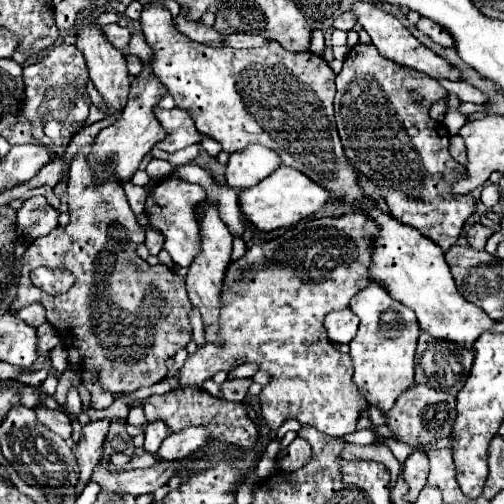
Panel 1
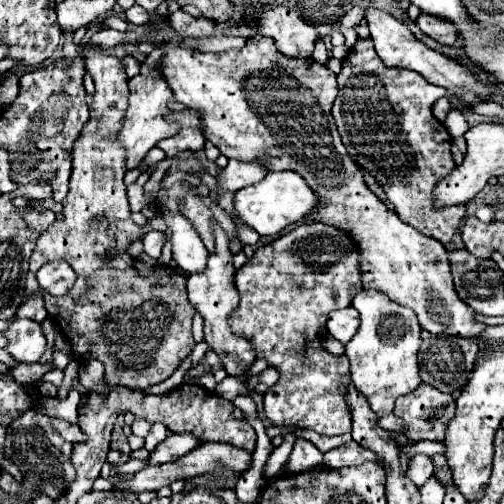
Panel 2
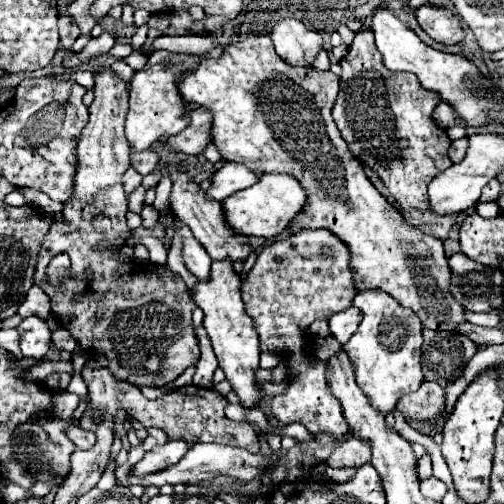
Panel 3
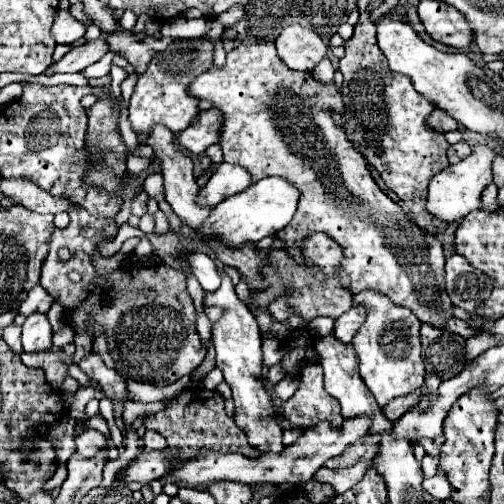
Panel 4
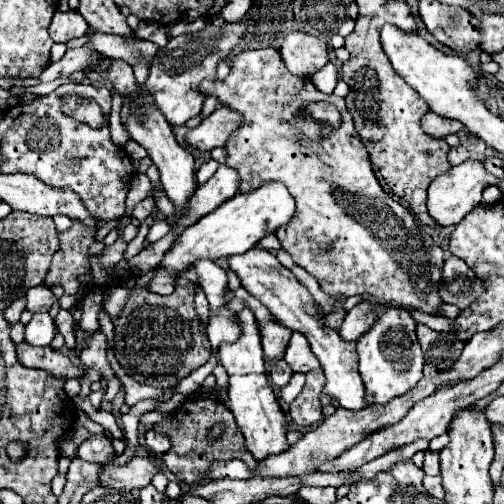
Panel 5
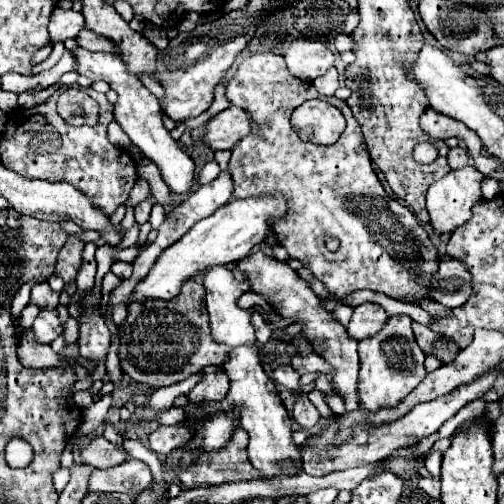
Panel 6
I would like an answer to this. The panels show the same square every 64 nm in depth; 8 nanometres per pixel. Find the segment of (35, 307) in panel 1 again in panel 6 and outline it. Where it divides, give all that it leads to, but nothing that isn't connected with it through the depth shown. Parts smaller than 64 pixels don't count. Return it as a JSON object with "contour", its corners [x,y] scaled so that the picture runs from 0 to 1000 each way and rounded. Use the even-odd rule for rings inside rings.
{"contour":[[[83,560],[75,567],[63,571],[63,583],[60,583],[60,595],[67,595],[79,611],[91,611],[91,615],[107,615],[115,607],[115,579],[107,579],[95,560]]]}

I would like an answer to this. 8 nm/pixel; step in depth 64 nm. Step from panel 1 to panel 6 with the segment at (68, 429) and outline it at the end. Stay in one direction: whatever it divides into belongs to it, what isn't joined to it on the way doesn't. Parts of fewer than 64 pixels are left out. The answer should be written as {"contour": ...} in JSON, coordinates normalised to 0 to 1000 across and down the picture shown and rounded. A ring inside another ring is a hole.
{"contour":[[[194,865],[171,893],[163,893],[159,909],[167,921],[179,921],[187,929],[222,929],[246,921],[254,913],[254,897],[242,885],[218,881],[206,865]]]}

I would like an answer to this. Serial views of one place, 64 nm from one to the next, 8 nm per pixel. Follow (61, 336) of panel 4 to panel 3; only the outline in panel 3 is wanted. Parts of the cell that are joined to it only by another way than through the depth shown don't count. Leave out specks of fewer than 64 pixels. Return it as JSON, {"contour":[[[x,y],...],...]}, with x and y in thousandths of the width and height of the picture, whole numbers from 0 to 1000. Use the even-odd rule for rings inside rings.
{"contour":[[[127,651],[103,659],[103,681],[113,692],[139,698],[145,698],[151,688],[151,677]]]}

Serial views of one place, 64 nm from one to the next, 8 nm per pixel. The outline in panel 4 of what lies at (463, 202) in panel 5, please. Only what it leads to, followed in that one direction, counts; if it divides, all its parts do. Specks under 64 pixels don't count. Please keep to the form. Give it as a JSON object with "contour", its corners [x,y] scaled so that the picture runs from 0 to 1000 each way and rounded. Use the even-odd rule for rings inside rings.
{"contour":[[[948,286],[925,317],[897,325],[885,337],[877,337],[873,345],[865,345],[849,369],[849,409],[845,409],[849,421],[893,444],[901,437],[917,437],[933,417],[952,413],[952,385],[968,365],[976,365],[972,333],[976,333],[976,317],[984,310],[988,306],[980,298],[972,298],[960,286]]]}

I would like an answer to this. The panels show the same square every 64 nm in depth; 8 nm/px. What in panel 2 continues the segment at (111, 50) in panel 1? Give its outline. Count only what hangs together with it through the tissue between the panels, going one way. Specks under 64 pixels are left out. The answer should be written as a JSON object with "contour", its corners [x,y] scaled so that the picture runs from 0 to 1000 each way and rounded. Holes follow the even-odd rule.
{"contour":[[[167,91],[163,99],[171,115],[171,135],[190,159],[187,202],[179,210],[179,238],[171,254],[163,254],[159,274],[143,298],[143,349],[139,349],[139,381],[123,401],[127,437],[111,437],[103,452],[95,452],[71,480],[71,496],[60,512],[60,540],[52,556],[52,587],[83,579],[91,595],[91,615],[103,635],[119,647],[135,647],[139,659],[123,659],[143,679],[143,698],[159,714],[190,710],[210,726],[210,758],[242,762],[254,770],[294,770],[337,750],[353,726],[381,702],[385,671],[381,671],[381,627],[385,611],[369,583],[365,548],[349,544],[333,528],[294,528],[278,516],[266,516],[250,496],[254,488],[282,472],[282,452],[258,437],[258,413],[246,369],[246,294],[230,278],[238,262],[238,246],[246,238],[246,222],[254,214],[254,155],[234,115],[202,111],[198,95]],[[111,512],[127,512],[151,540],[151,560],[143,575],[127,587],[103,587],[87,579],[71,560],[71,540],[91,520]]]}

